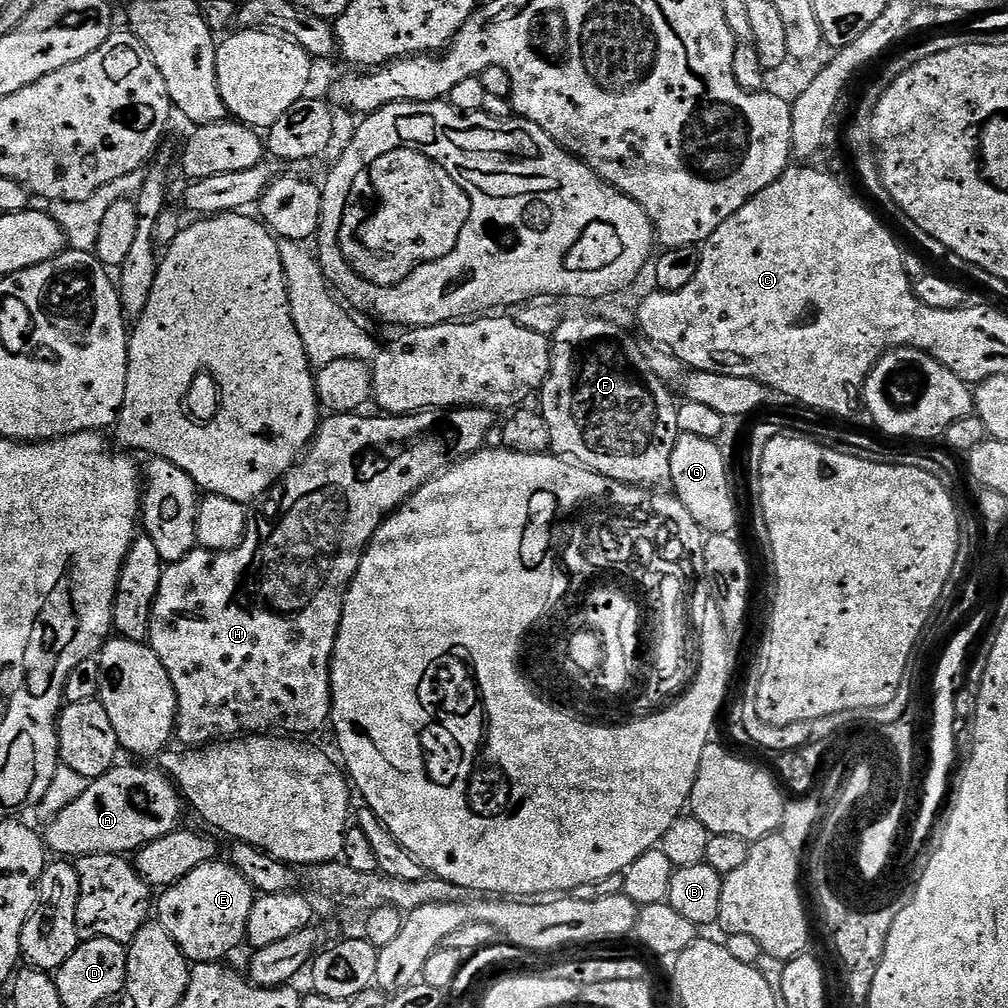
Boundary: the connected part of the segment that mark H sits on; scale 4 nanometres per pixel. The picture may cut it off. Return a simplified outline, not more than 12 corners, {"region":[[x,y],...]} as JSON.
{"region":[[491,408],[332,414],[146,641],[181,745],[304,738],[372,535]]}

